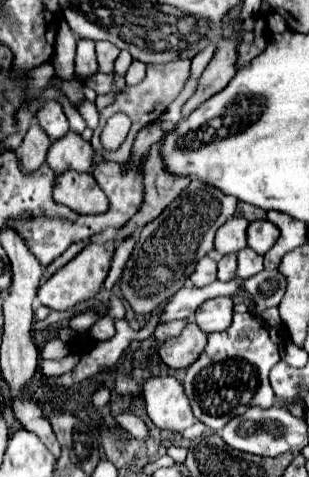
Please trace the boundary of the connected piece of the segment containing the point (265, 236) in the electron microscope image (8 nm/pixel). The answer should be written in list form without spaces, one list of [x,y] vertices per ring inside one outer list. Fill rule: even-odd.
[[[255,220],[247,228],[247,244],[261,256],[277,242],[277,238],[279,230],[269,220]]]

